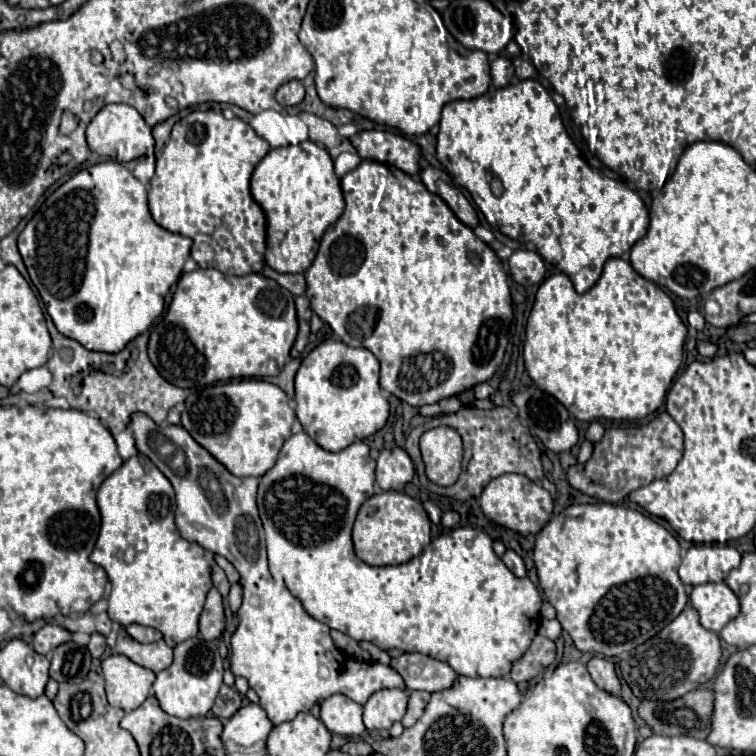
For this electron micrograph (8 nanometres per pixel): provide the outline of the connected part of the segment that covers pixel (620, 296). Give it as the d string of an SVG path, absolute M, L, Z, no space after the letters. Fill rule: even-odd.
M609 258L605 262L603 274L597 280L597 284L585 292L585 294L577 294L569 276L567 274L553 274L549 276L537 290L537 298L531 310L531 316L527 320L527 328L525 328L525 346L523 346L523 358L525 358L525 368L527 374L531 376L531 380L549 396L557 398L571 416L575 416L581 422L593 422L597 418L607 418L607 420L639 420L645 418L649 414L653 414L657 408L661 408L661 404L665 402L665 394L673 382L673 376L677 374L681 362L683 362L683 344L685 344L685 336L687 336L687 328L681 322L681 318L675 312L673 300L651 280L645 280L641 274L637 274L633 270L633 266L629 262L625 262L623 258Z

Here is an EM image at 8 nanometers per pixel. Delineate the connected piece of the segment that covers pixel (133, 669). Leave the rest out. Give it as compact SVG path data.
M111 654L101 662L105 692L111 706L125 712L135 710L145 702L155 682L155 674L121 654Z

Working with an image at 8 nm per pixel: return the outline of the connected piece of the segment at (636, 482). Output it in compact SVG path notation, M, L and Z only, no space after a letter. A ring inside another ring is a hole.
M661 412L649 424L639 428L609 428L601 444L595 444L591 460L569 468L567 478L573 488L587 496L595 496L605 502L619 502L631 490L671 474L681 456L683 432L667 412Z

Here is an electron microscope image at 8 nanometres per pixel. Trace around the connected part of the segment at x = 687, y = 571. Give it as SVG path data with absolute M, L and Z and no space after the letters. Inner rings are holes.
M691 546L679 566L679 578L691 586L723 582L739 564L741 554L733 546Z

